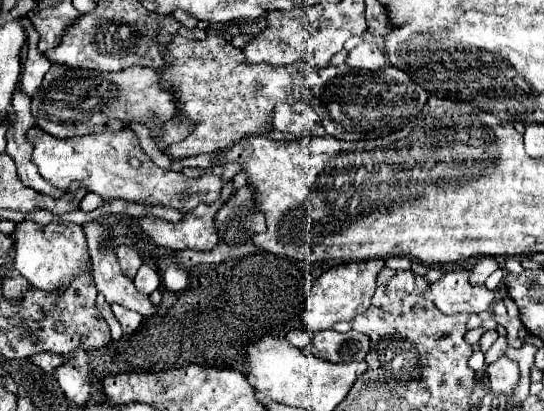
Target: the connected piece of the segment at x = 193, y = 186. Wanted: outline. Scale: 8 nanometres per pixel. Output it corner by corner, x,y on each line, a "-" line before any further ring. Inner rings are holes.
33,127
27,137
33,141
35,149
31,161
39,167
41,177
49,185
63,191
67,191
71,183
81,183
91,193
101,195
105,201
113,199
123,199
127,203
145,201
149,205
177,209
181,213
191,213
197,205
211,205
221,197
223,189
221,177
205,173
199,179
191,179
177,171
159,169
139,147
139,141
129,127
117,133
105,129
103,133
87,133
81,137
67,139
55,139
41,131
39,127

